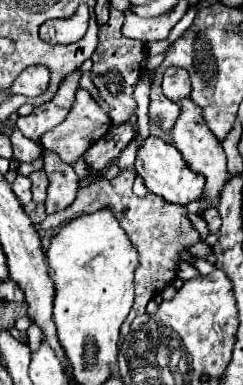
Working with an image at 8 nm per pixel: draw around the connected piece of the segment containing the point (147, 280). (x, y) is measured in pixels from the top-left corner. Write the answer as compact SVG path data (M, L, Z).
M121 170L119 176L115 176L113 180L95 180L95 182L91 182L79 190L77 200L69 208L47 216L40 224L43 230L55 230L63 222L73 220L75 216L91 214L91 212L101 210L101 208L113 210L115 218L119 220L121 228L125 230L127 238L131 240L133 248L137 248L137 254L139 254L139 264L137 264L135 278L133 278L133 282L135 282L135 306L121 326L121 338L129 332L133 318L139 314L145 314L149 300L155 294L159 294L163 288L173 284L177 262L179 262L179 252L185 252L187 246L193 246L195 242L201 240L199 232L193 228L193 224L185 216L185 212L187 212L185 206L165 202L163 198L157 198L155 194L147 194L145 198L137 198L131 190L133 180L135 180L133 170Z

